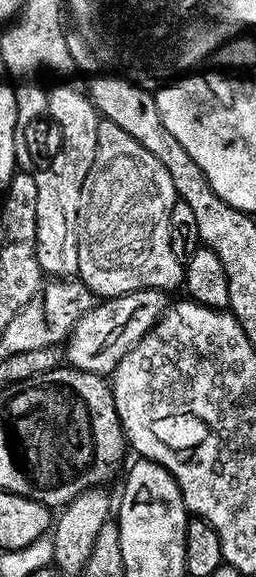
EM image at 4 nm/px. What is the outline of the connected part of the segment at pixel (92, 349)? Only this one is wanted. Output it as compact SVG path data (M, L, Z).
M140 289L118 297L98 300L93 309L87 311L87 315L83 315L83 319L79 319L79 323L75 323L75 327L70 331L69 340L64 346L65 353L63 349L64 360L66 357L69 360L66 362L74 369L102 375L113 374L123 355L127 355L127 351L131 351L131 347L135 347L135 343L139 343L139 339L143 339L143 335L147 335L147 331L151 331L153 324L165 313L169 306L167 297L168 294L161 289Z

